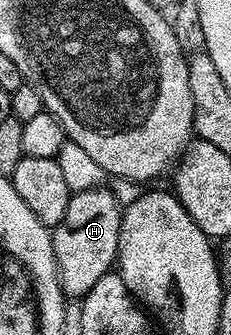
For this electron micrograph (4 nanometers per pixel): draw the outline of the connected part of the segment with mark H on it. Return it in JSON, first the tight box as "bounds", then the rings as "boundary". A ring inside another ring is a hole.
{"bounds":[51,187,122,298],"boundary":[[[107,187],[71,194],[65,219],[61,219],[61,223],[54,226],[51,235],[59,282],[68,298],[85,298],[97,279],[112,272],[119,256],[122,222],[121,204],[119,205],[118,199]]]}

